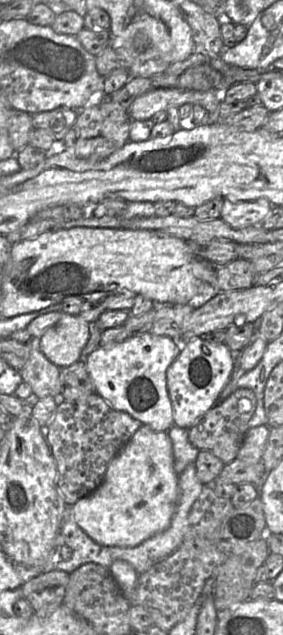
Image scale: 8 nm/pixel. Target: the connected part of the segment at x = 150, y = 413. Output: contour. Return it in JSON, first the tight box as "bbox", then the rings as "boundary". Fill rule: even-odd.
{"bbox":[85,332,200,475],"boundary":[[[146,332],[129,337],[125,341],[111,346],[100,346],[85,359],[87,372],[95,387],[95,393],[100,395],[114,409],[128,413],[154,431],[167,432],[172,442],[174,470],[178,475],[187,465],[195,463],[200,451],[190,443],[189,429],[175,426],[173,421],[173,407],[167,391],[166,372],[179,353],[180,350],[172,338]]]}

